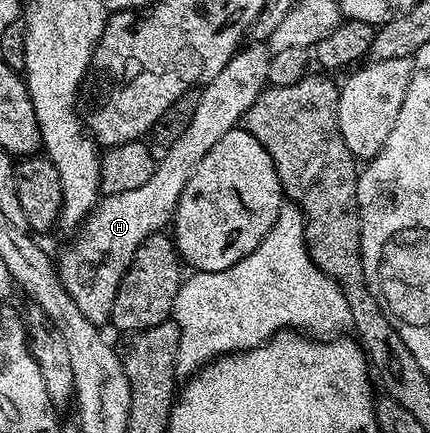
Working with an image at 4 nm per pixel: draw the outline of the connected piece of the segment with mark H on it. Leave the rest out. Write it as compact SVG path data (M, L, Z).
M250 42L238 49L231 57L231 61L227 61L227 65L223 65L219 77L215 77L210 83L204 84L200 88L201 96L199 105L195 105L195 117L191 117L187 129L183 129L181 136L166 146L169 148L166 149L165 156L157 159L157 167L151 173L147 185L142 185L140 189L131 189L127 193L104 196L76 232L77 240L62 253L61 259L59 255L61 283L65 286L71 301L75 301L75 305L79 305L79 309L83 313L83 317L87 317L87 321L105 325L112 320L115 293L119 289L135 253L147 237L156 235L162 229L170 226L179 197L183 193L191 173L195 173L199 161L203 161L203 157L207 157L207 149L211 149L211 145L215 145L215 141L219 141L219 137L223 137L223 133L234 130L240 124L243 113L247 113L247 109L251 109L251 105L255 105L255 101L269 83L270 54L268 46L255 42Z

